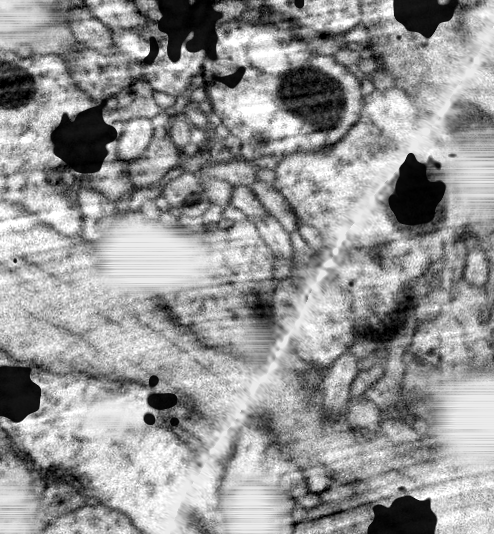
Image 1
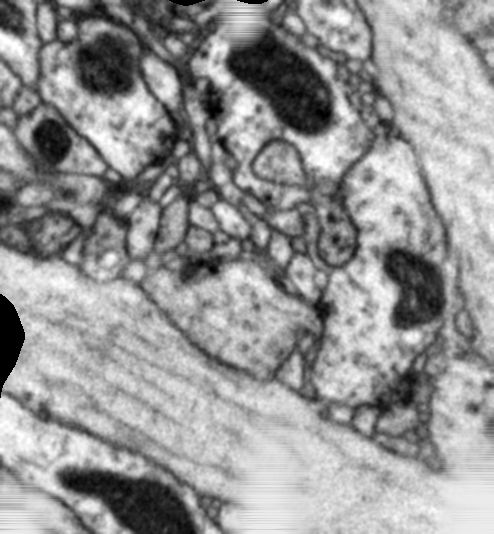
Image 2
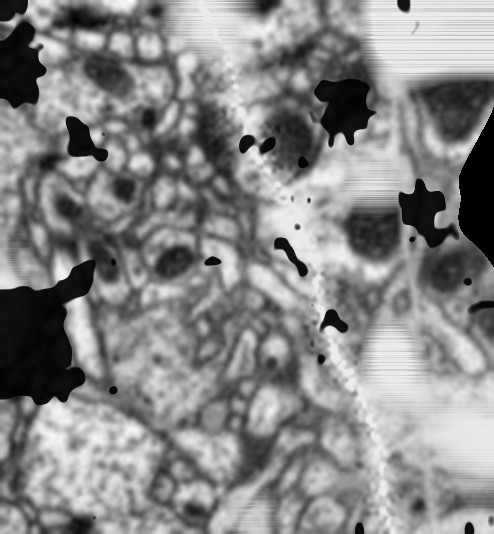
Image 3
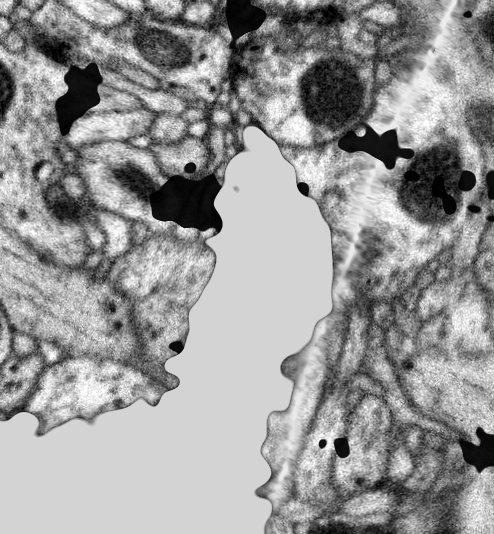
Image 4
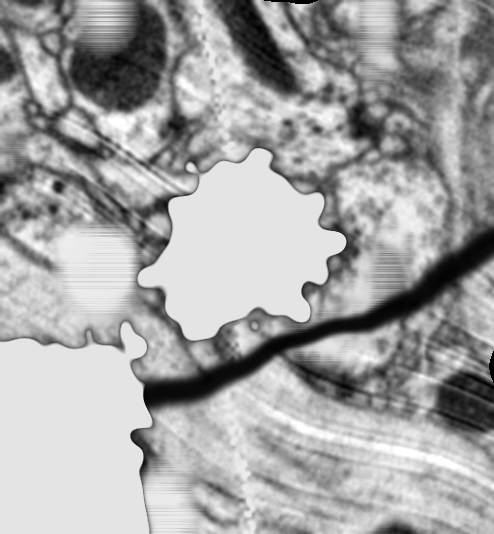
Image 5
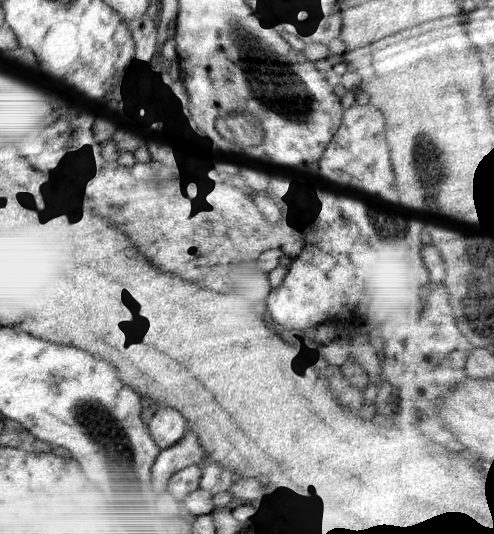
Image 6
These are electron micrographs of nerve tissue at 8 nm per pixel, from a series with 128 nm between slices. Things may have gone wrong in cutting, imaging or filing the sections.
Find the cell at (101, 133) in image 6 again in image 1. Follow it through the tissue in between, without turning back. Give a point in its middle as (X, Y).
(138, 133)

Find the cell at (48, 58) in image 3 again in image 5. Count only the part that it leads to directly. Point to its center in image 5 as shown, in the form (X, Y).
(193, 82)

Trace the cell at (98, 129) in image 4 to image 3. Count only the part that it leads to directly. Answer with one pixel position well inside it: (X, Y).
(82, 165)

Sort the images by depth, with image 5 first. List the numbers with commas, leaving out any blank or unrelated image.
5, 2, 6, 1, 4, 3

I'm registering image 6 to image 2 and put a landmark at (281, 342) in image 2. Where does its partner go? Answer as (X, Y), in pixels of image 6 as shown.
(246, 253)

